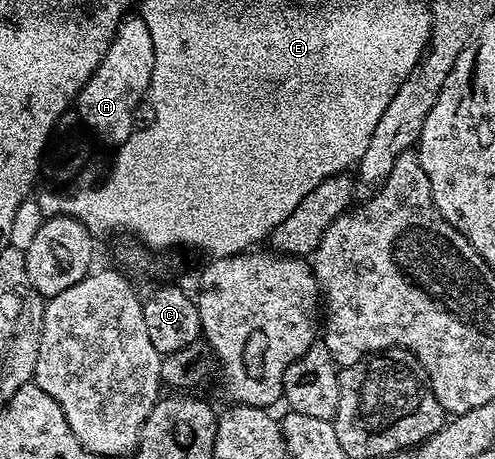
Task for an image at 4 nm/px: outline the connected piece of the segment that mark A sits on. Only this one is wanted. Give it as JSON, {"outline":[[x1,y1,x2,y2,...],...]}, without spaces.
{"outline":[[124,17,115,25,115,32,107,52,89,81,79,91,77,108,79,119,100,139,108,143,111,149,117,149,133,134,136,126,131,110,146,96,151,87,155,54,153,37,147,28,147,22,141,17]]}

